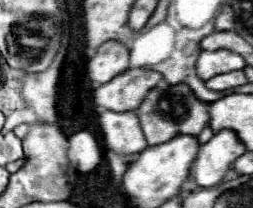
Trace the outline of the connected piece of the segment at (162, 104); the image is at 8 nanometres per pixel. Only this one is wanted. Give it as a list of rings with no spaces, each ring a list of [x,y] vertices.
[[[178,83],[168,89],[154,87],[152,91],[148,91],[144,103],[136,109],[136,113],[140,117],[142,131],[146,135],[148,145],[166,143],[176,135],[200,135],[200,131],[208,123],[206,105],[196,99],[196,95],[192,93],[192,89],[186,83]]]

